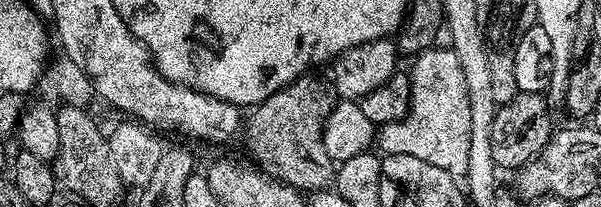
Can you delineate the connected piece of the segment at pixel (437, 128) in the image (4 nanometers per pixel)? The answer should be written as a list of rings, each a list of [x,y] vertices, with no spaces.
[[[436,45],[420,54],[409,70],[411,84],[411,105],[407,108],[407,116],[396,123],[385,123],[377,131],[377,147],[383,155],[405,153],[408,157],[418,157],[420,161],[429,161],[429,165],[437,165],[437,169],[445,169],[456,177],[466,176],[469,161],[469,97],[465,89],[465,73],[461,73],[461,61],[457,61],[457,53],[446,46]]]

